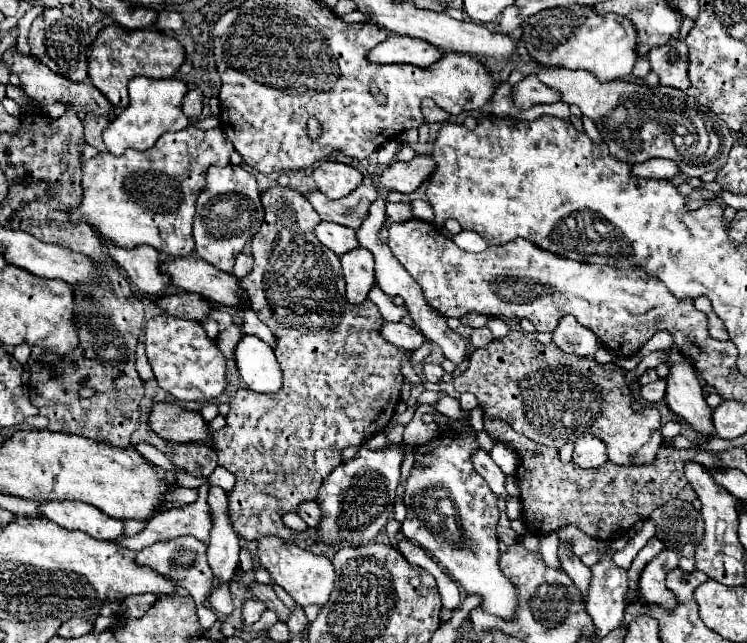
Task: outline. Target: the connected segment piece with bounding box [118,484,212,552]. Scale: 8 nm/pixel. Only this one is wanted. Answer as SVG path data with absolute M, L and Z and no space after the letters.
M208 484L198 488L198 499L194 504L186 504L184 508L170 508L166 512L154 514L142 532L134 536L118 538L120 546L126 546L128 550L142 550L158 540L170 540L178 536L194 536L202 542L208 540L210 534L210 510L207 504Z

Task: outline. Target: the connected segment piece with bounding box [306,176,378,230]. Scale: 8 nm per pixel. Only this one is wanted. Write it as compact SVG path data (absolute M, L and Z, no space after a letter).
M366 176L362 184L354 192L350 192L346 198L330 200L322 192L308 192L306 198L316 208L322 220L338 222L352 230L358 230L358 226L362 226L362 222L366 220L370 204L378 198L378 192L372 186L372 178Z

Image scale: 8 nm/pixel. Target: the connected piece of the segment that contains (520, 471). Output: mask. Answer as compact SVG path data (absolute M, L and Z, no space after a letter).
M484 418L484 430L494 444L510 446L520 458L514 478L520 488L524 526L526 530L534 530L534 536L544 536L564 526L576 526L596 540L618 540L626 536L636 522L646 520L656 506L666 504L670 498L696 500L694 488L684 476L684 460L712 460L710 454L694 448L672 450L662 446L652 464L618 466L608 460L600 468L586 470L574 466L574 462L562 462L556 448L520 436L508 422L500 422L500 418Z

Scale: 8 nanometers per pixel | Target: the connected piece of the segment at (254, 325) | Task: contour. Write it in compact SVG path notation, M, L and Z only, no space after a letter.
M248 306L242 314L244 314L244 332L246 332L246 334L254 334L254 336L258 336L258 338L264 340L270 348L274 348L274 346L276 346L276 338L274 338L274 334L270 332L270 328L268 328L266 324L262 324L262 322L258 320L258 316L254 314L254 310Z

